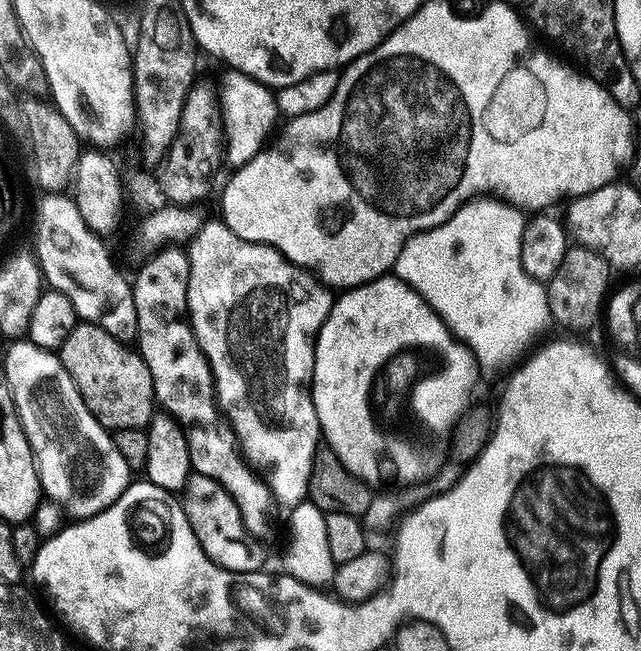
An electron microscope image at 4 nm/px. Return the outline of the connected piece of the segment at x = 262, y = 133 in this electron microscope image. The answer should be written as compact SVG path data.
M228 70L225 73L224 89L221 87L218 95L224 114L226 160L227 163L232 163L232 166L249 164L273 135L272 127L275 126L276 120L278 121L276 98L273 89L266 84L258 83L253 76L235 70Z

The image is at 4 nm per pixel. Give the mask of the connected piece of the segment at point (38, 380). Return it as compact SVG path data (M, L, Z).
M27 338L17 339L8 348L4 356L3 379L8 381L12 392L12 401L20 419L22 430L28 439L32 457L36 460L36 473L40 475L40 487L43 495L55 504L65 517L73 521L88 520L102 510L106 510L116 501L130 483L130 469L126 466L118 446L114 446L109 429L103 428L90 414L86 402L78 394L70 374L62 366L55 351L40 348Z

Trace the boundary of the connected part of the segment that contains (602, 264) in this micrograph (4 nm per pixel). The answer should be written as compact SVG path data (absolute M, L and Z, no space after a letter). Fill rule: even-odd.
M579 246L569 247L562 258L562 266L558 266L556 273L546 282L551 319L555 323L557 320L562 327L569 328L572 332L584 332L587 328L594 327L599 320L601 323L610 295L608 272L610 273L610 266L594 250Z

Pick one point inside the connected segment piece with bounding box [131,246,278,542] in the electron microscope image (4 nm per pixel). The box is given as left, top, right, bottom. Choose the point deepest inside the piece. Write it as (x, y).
(181, 378)

